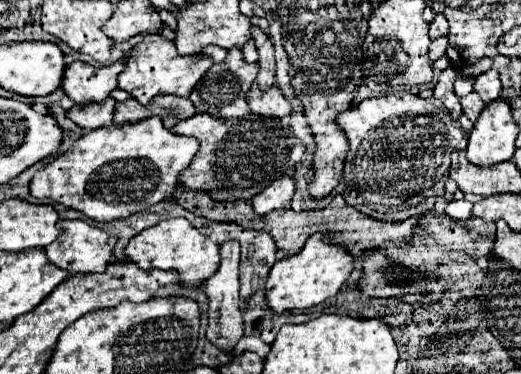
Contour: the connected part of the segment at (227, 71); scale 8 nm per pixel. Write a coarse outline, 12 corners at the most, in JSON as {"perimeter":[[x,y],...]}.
{"perimeter":[[238,47],[190,93],[196,113],[242,119],[258,63]]}

